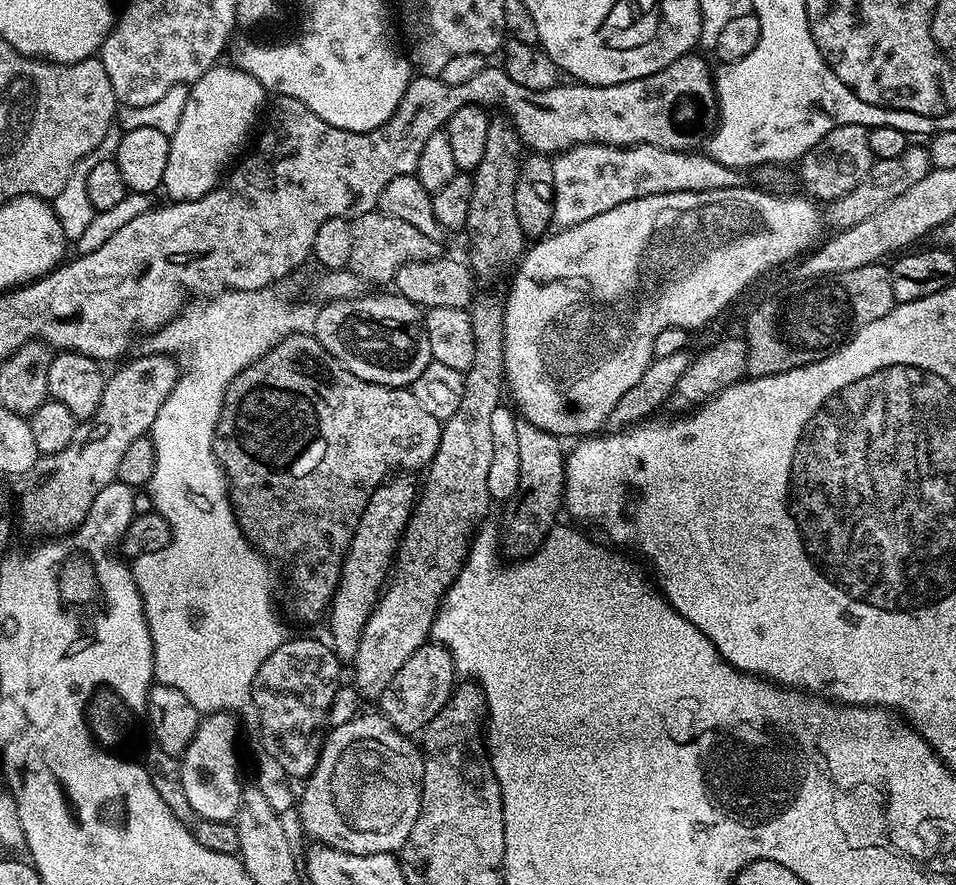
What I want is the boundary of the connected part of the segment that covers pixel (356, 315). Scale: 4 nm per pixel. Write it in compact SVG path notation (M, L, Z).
M361 294L352 300L334 300L325 303L324 309L320 308L316 312L315 338L343 368L350 370L350 374L371 384L381 384L391 388L409 387L433 360L430 354L430 342L424 333L424 317L421 309L399 294L368 295Z

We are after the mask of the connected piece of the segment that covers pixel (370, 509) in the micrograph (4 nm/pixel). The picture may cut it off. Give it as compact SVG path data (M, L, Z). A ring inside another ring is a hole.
M408 472L394 474L373 490L344 557L340 581L328 606L328 640L332 651L342 662L350 662L357 653L365 622L387 581L399 541L412 516L418 498L418 480L412 476L415 475Z

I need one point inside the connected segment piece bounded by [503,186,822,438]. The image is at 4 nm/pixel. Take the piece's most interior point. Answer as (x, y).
(585, 306)

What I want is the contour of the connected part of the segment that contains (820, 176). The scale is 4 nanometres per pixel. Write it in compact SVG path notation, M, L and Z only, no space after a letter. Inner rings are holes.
M863 124L838 126L826 134L798 161L800 180L804 183L803 191L817 201L831 202L850 194L862 178L872 169L874 157L870 150L868 128ZM817 196L817 197L816 197ZM820 199L820 200L819 200Z

